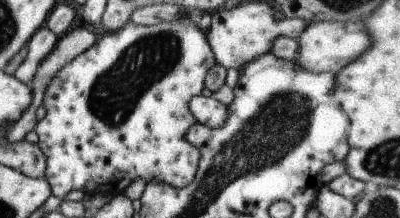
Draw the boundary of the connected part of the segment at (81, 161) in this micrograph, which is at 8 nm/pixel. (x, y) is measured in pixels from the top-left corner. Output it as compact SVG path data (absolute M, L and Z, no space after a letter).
M174 20L174 22L162 22L162 24L157 25L140 25L129 22L116 32L103 32L90 48L81 52L72 62L66 64L60 72L56 73L54 80L50 80L43 98L46 115L38 121L35 131L39 138L37 144L46 155L47 165L44 177L51 186L52 195L60 198L60 200L63 200L64 196L72 190L82 190L86 195L122 195L130 183L137 178L142 178L146 182L160 180L160 182L178 188L178 190L186 188L196 176L201 157L200 151L187 140L188 130L196 124L196 118L192 116L192 112L188 108L188 102L195 96L202 94L207 73L216 64L220 64L220 62L216 62L214 54L210 52L208 31L205 35L193 20L178 20L178 22Z

